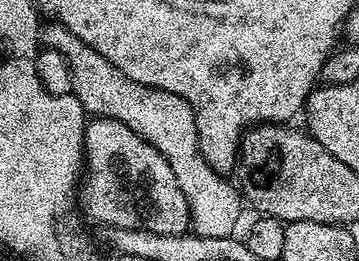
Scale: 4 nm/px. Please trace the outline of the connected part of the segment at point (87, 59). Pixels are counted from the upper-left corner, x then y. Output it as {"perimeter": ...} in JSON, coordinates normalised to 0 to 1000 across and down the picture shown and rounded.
{"perimeter":[[[134,88],[111,119],[114,176],[159,188],[195,257],[201,291],[201,356],[214,391],[234,414],[237,437],[259,452],[304,448],[329,471],[351,471],[407,548],[432,563],[474,625],[496,716],[524,766],[529,862],[549,897],[579,908],[643,908],[660,889],[657,858],[669,847],[674,755],[660,713],[635,697],[621,663],[596,655],[585,625],[557,586],[557,521],[546,498],[546,444],[507,379],[482,356],[448,341],[421,341],[396,318],[373,318],[318,241],[306,241],[251,165],[228,165],[206,119],[173,103],[164,88]]]}

